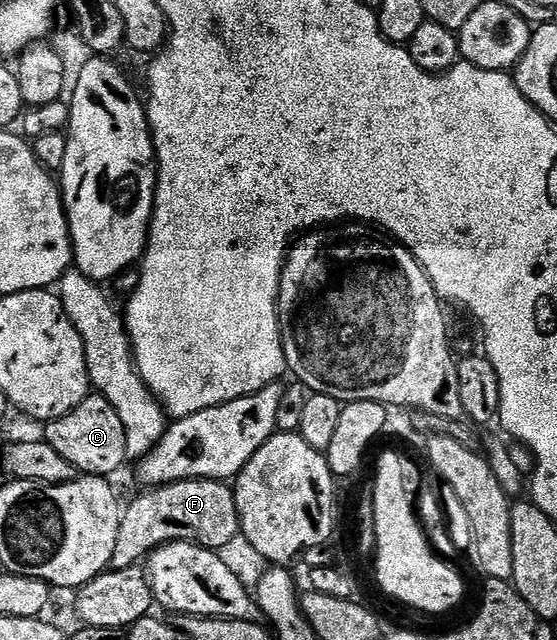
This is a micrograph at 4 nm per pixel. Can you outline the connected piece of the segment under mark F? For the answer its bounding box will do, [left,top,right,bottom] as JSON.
[110,479,241,570]

